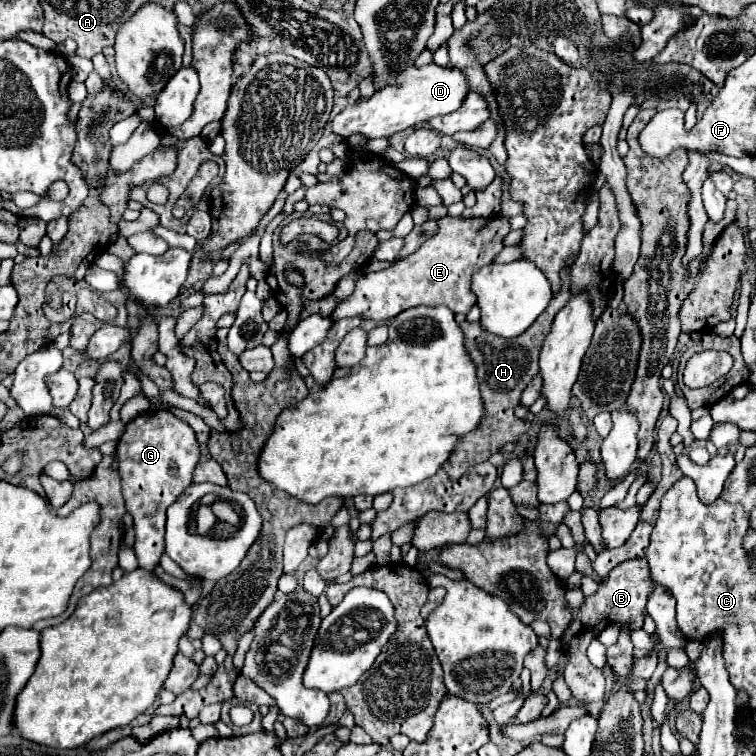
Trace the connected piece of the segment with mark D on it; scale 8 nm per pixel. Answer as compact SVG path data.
M430 63L426 67L410 67L398 75L400 87L384 87L376 91L370 99L362 103L348 105L334 121L332 131L350 137L354 133L362 133L370 139L374 137L392 137L394 133L412 129L416 125L424 125L430 117L452 113L462 105L466 93L470 93L470 85L466 85L466 73L454 67L440 67Z

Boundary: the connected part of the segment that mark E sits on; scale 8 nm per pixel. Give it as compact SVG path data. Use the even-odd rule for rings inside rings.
M440 217L438 231L422 243L418 251L396 261L384 271L366 273L358 279L354 293L340 301L334 309L334 321L362 315L364 319L386 321L398 313L418 305L446 305L454 313L468 313L476 303L470 293L472 273L482 265L492 263L504 249L504 237L510 233L510 219L492 217Z

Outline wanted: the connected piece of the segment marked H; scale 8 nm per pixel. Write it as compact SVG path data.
M573 260L568 261L569 268L561 275L562 287L553 296L546 313L542 313L542 317L538 317L538 321L534 321L534 325L530 325L530 329L526 329L526 333L522 333L522 337L514 337L514 339L506 341L504 337L494 337L492 333L482 333L480 321L476 321L476 323L464 321L462 323L462 329L466 335L466 349L478 369L478 381L480 381L482 401L486 407L486 417L476 431L464 435L458 441L454 455L442 467L442 469L446 469L450 479L462 477L462 473L466 473L466 469L470 469L470 465L478 465L478 463L488 461L488 457L494 455L500 445L510 443L510 441L518 441L524 433L530 431L530 423L518 421L514 417L514 409L518 407L520 395L526 389L526 385L534 379L534 375L538 375L538 357L540 357L542 341L550 331L554 315L564 307L564 303L570 297L570 279L568 277L570 277L569 270L573 262Z

